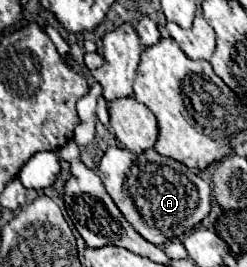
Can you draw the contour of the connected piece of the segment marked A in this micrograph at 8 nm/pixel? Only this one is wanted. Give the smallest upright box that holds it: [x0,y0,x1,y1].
[96,146,210,244]

